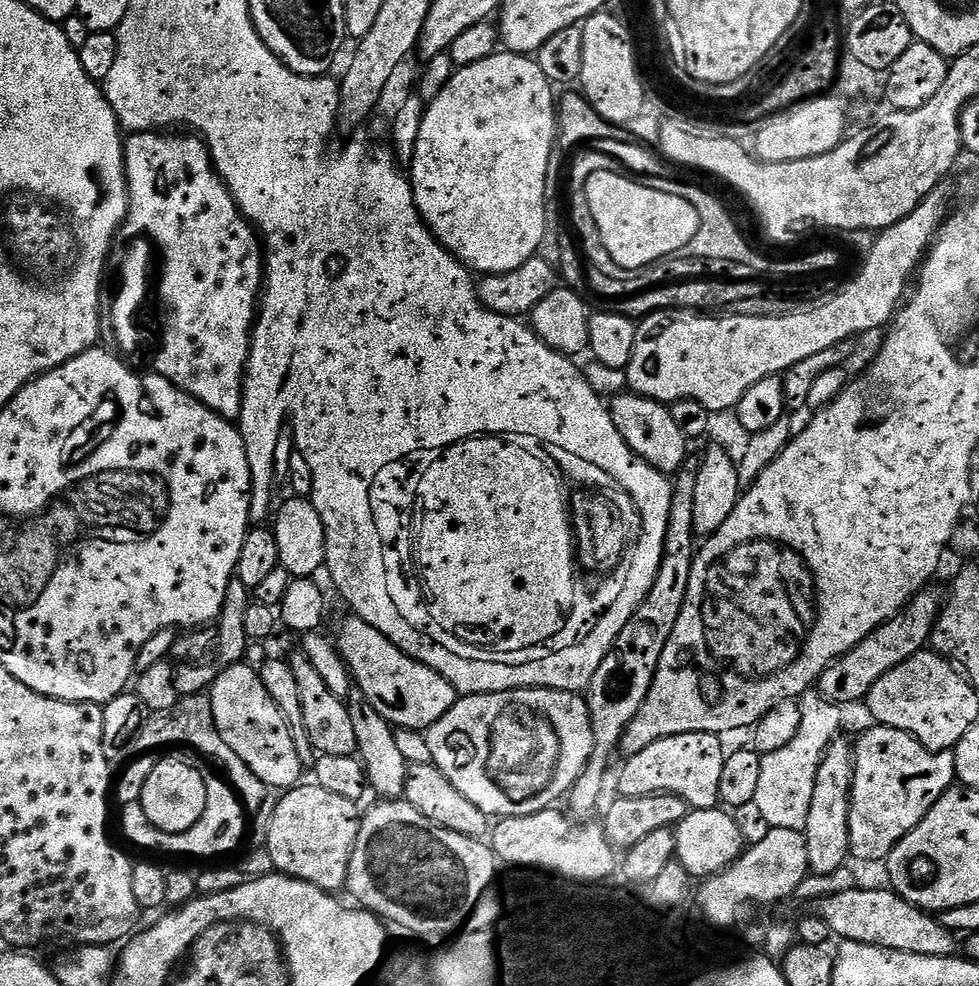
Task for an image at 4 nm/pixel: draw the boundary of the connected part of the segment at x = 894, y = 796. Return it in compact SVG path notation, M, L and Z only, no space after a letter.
M871 726L860 737L854 740L854 751L852 753L853 776L852 791L849 798L849 846L851 855L857 861L885 860L926 818L926 814L942 798L942 794L953 787L956 780L956 767L954 766L954 751L932 752L926 746L922 746L910 734L902 730L894 730L883 726Z

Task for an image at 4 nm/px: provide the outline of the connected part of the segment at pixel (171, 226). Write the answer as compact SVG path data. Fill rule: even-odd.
M157 130L155 132L133 132L124 141L124 169L126 170L126 178L128 179L128 217L124 219L120 226L119 232L116 234L115 240L112 242L112 251L108 258L108 268L114 270L117 268L120 271L120 281L113 286L112 292L105 291L102 296L102 316L105 321L112 320L112 332L118 339L124 343L124 348L128 352L135 350L139 344L148 343L148 348L152 351L152 364L155 375L166 378L175 388L180 388L185 394L192 397L194 400L200 400L210 410L214 410L223 416L225 420L235 421L240 415L240 407L242 406L242 397L244 396L244 368L248 364L248 347L252 344L252 329L255 325L258 315L258 301L262 296L262 285L266 280L264 271L264 257L266 255L261 237L258 235L255 227L248 223L248 219L240 212L240 208L236 204L236 199L230 194L230 190L224 185L219 173L216 172L216 166L212 163L212 156L208 152L208 145L203 139L196 134L177 134L172 130Z

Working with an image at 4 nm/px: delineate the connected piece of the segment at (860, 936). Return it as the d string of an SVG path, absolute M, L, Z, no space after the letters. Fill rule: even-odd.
M891 887L882 889L854 888L845 893L827 895L819 901L818 915L830 926L833 937L870 946L885 947L886 950L922 954L923 956L956 956L957 933L946 930L933 913L906 902Z

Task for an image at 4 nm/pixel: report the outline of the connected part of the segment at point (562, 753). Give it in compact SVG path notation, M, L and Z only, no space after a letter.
M515 688L498 694L460 696L456 701L456 705L450 711L442 714L442 718L438 718L438 722L434 722L426 729L426 735L430 746L432 763L435 764L438 770L442 770L442 774L446 774L446 778L450 778L450 782L454 782L458 794L470 798L470 802L474 802L474 806L478 806L478 810L485 812L489 818L529 816L530 814L538 814L544 808L553 807L557 803L556 799L560 795L561 799L561 797L569 793L572 784L583 774L584 767L595 746L594 730L592 729L592 719L588 713L587 699L579 692L567 692L566 690L554 690L553 688Z

